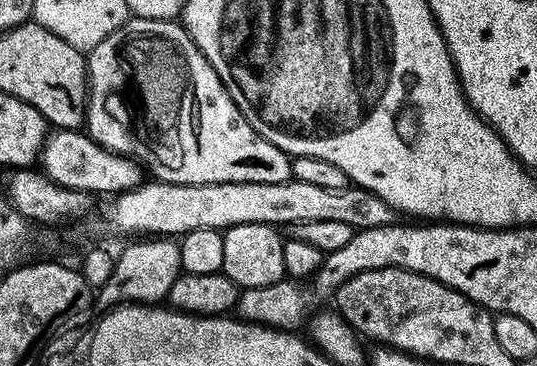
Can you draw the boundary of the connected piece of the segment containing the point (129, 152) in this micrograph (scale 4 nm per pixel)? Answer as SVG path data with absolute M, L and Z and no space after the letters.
M129 17L123 26L108 36L97 47L86 54L87 59L87 103L86 103L86 133L89 138L102 148L106 148L115 154L121 154L123 158L131 158L142 164L145 171L148 170L153 179L158 182L170 184L218 184L219 182L257 182L258 184L278 184L287 182L292 178L292 158L283 154L277 146L270 144L258 132L254 132L248 118L242 116L238 104L230 100L230 92L222 84L218 72L210 68L210 60L198 52L198 46L186 32L186 28L176 20L154 20L153 18Z

